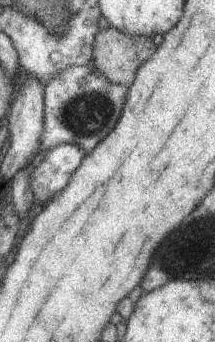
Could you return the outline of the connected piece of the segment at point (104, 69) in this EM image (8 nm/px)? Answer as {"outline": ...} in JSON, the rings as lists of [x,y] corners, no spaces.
{"outline":[[[103,26],[93,36],[91,66],[98,69],[108,82],[124,85],[132,84],[135,70],[156,50],[151,37],[144,35],[127,35],[117,31],[113,26]]]}

